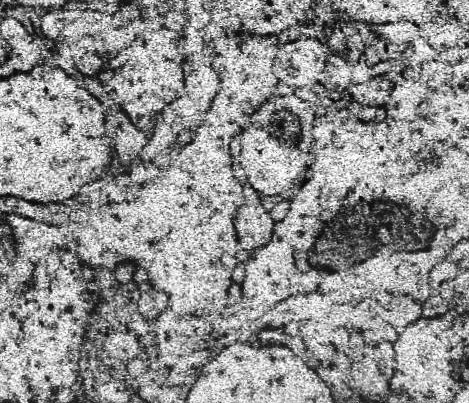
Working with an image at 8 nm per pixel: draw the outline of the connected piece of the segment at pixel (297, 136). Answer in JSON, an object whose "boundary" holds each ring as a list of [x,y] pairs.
{"boundary":[[[272,96],[252,116],[252,122],[242,130],[242,150],[238,166],[246,174],[248,184],[264,196],[280,196],[298,178],[312,148],[312,106],[292,96]]]}

